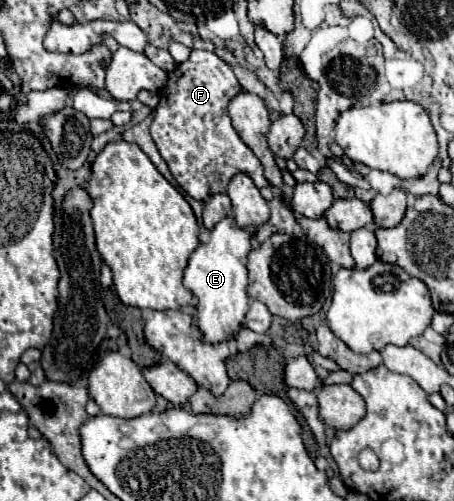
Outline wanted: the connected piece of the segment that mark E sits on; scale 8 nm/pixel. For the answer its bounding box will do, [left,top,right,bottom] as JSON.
[183,216,253,342]

